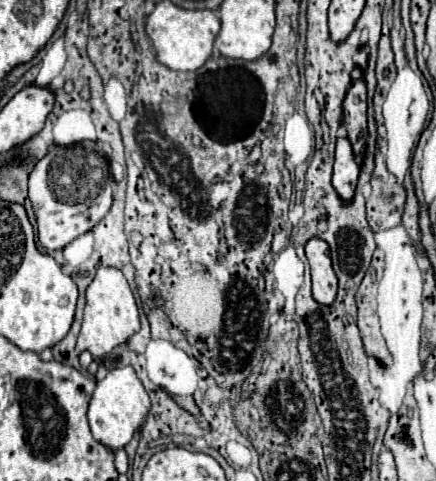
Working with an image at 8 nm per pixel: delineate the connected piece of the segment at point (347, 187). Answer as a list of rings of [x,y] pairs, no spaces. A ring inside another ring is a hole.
[[[340,137],[336,143],[336,161],[334,161],[334,175],[332,185],[344,201],[350,201],[358,181],[358,163],[352,151],[352,145],[346,137]]]

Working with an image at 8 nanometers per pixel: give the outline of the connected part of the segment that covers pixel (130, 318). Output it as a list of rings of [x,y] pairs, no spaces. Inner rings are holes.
[[[100,267],[94,281],[90,283],[86,291],[86,309],[84,309],[84,321],[78,335],[76,351],[90,351],[94,359],[106,357],[114,347],[126,343],[136,331],[140,329],[140,317],[138,307],[134,301],[134,295],[128,287],[126,277],[120,269],[114,267]]]

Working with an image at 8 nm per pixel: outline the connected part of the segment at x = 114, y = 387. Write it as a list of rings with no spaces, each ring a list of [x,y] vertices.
[[[122,367],[122,369],[110,369],[108,375],[96,383],[96,391],[90,399],[88,407],[88,421],[90,429],[96,441],[106,445],[110,451],[116,451],[124,447],[136,429],[140,429],[142,421],[146,419],[146,413],[150,409],[150,399],[148,393],[134,373],[132,367]]]

